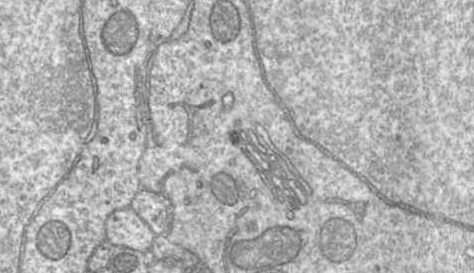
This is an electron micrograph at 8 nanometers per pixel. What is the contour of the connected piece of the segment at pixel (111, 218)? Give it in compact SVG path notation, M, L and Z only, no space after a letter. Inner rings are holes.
M131 207L113 211L106 219L105 229L106 239L113 245L137 251L150 250L156 236Z

